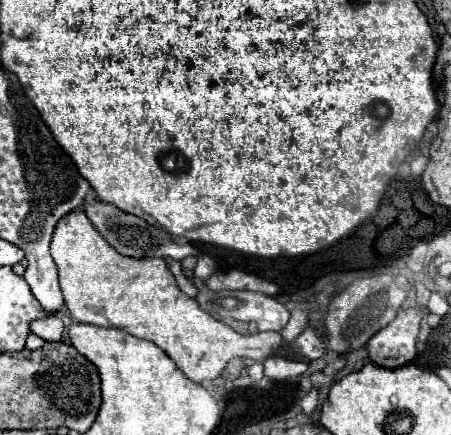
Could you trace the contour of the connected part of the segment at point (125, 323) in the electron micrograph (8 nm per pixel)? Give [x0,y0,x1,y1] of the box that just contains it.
[51,209,283,383]

